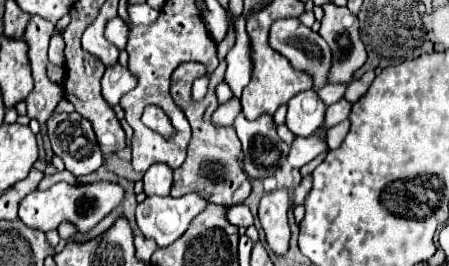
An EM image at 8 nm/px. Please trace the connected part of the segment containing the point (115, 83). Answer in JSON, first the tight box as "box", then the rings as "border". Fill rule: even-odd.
{"box":[102,64,136,106],"border":[[[116,64],[112,68],[106,68],[102,78],[102,96],[110,106],[116,106],[120,98],[130,92],[136,86],[136,78],[130,74],[128,68]]]}

